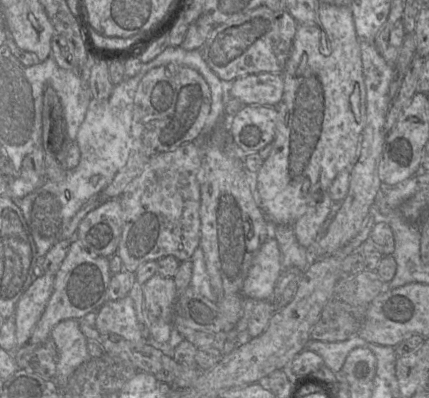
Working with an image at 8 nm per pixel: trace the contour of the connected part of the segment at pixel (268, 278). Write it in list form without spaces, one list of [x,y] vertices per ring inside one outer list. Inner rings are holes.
[[[271,236],[254,254],[251,267],[242,287],[244,298],[271,300],[281,271],[279,244],[277,239]]]

